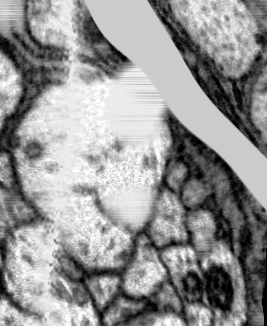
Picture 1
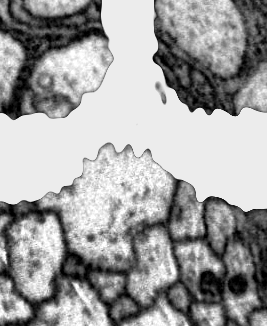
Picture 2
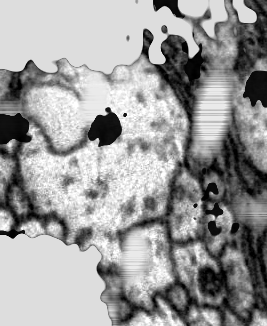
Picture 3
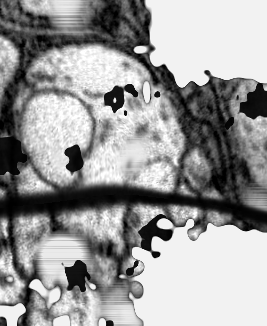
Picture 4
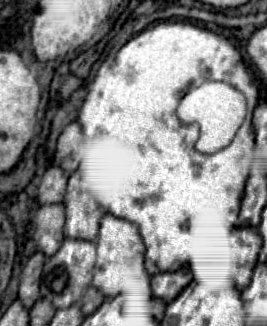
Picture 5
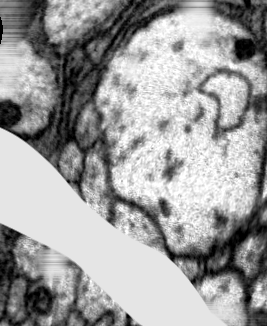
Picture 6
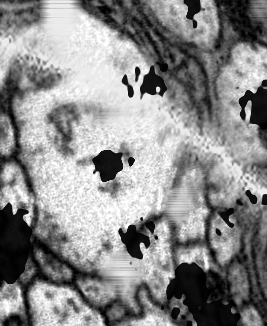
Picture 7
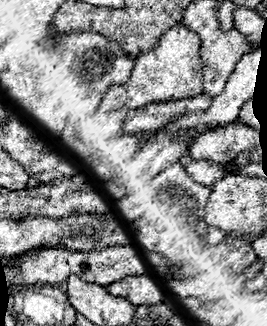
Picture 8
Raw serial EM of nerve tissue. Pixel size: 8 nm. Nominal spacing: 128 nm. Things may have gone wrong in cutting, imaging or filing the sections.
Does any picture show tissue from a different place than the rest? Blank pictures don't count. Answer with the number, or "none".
8

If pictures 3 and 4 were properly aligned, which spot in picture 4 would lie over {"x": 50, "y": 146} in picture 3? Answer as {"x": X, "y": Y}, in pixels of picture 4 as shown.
{"x": 50, "y": 173}

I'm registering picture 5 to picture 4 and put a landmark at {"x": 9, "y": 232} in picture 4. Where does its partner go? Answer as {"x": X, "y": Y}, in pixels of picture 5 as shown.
{"x": 257, "y": 258}

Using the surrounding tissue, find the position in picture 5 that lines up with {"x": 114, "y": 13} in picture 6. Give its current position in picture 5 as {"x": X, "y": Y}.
{"x": 101, "y": 29}

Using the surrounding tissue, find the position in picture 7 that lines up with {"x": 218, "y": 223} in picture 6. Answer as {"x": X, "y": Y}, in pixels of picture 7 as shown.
{"x": 67, "y": 243}

